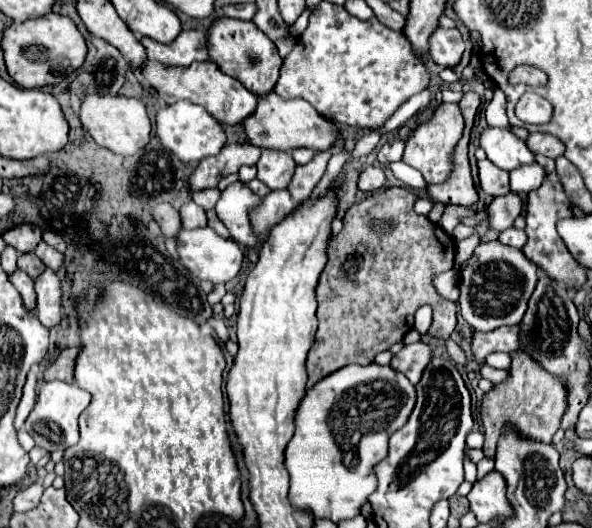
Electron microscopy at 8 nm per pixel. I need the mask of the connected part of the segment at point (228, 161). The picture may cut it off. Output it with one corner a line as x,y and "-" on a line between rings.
226,144
218,156
204,158
190,176
190,188
202,190
216,186
226,174
238,172
240,166
256,166
262,150
254,144

